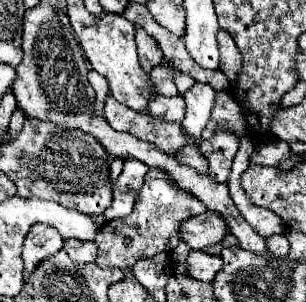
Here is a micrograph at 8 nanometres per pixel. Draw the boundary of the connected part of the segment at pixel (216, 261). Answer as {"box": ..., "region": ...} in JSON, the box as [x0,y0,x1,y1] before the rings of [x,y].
{"box":[188,250,222,282],"region":[[[192,250],[188,254],[188,272],[194,280],[212,282],[214,276],[220,272],[220,268],[222,268],[220,256],[212,256],[202,250]]]}

